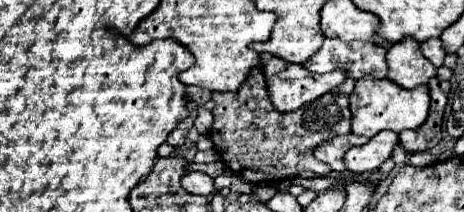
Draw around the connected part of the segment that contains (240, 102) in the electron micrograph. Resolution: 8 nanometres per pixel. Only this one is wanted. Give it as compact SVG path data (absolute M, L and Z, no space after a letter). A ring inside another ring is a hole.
M253 67L245 83L233 93L213 93L213 129L211 139L221 161L247 183L279 183L293 179L303 169L327 177L331 167L313 157L313 149L337 135L349 133L351 111L347 95L325 93L313 105L295 113L279 113L269 103L263 71Z

